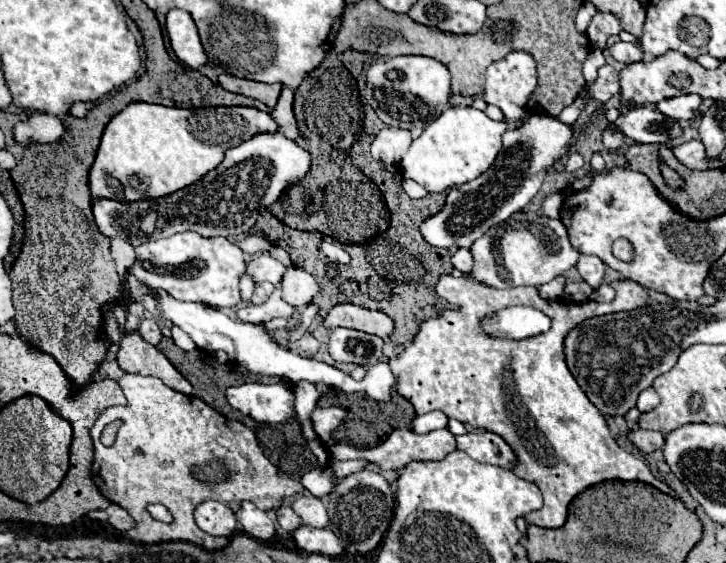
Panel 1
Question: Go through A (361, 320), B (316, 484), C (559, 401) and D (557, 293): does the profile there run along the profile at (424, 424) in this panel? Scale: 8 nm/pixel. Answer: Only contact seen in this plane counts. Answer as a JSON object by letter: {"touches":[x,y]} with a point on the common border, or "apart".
{"A":"apart","B":"apart","C":{"touches":[434,410]},"D":"apart"}

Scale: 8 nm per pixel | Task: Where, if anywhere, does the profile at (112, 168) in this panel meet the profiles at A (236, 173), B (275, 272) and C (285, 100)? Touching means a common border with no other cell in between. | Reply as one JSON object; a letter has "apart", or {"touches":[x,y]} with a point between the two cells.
{"A":{"touches":[191,183]},"B":"apart","C":{"touches":[274,119]}}

